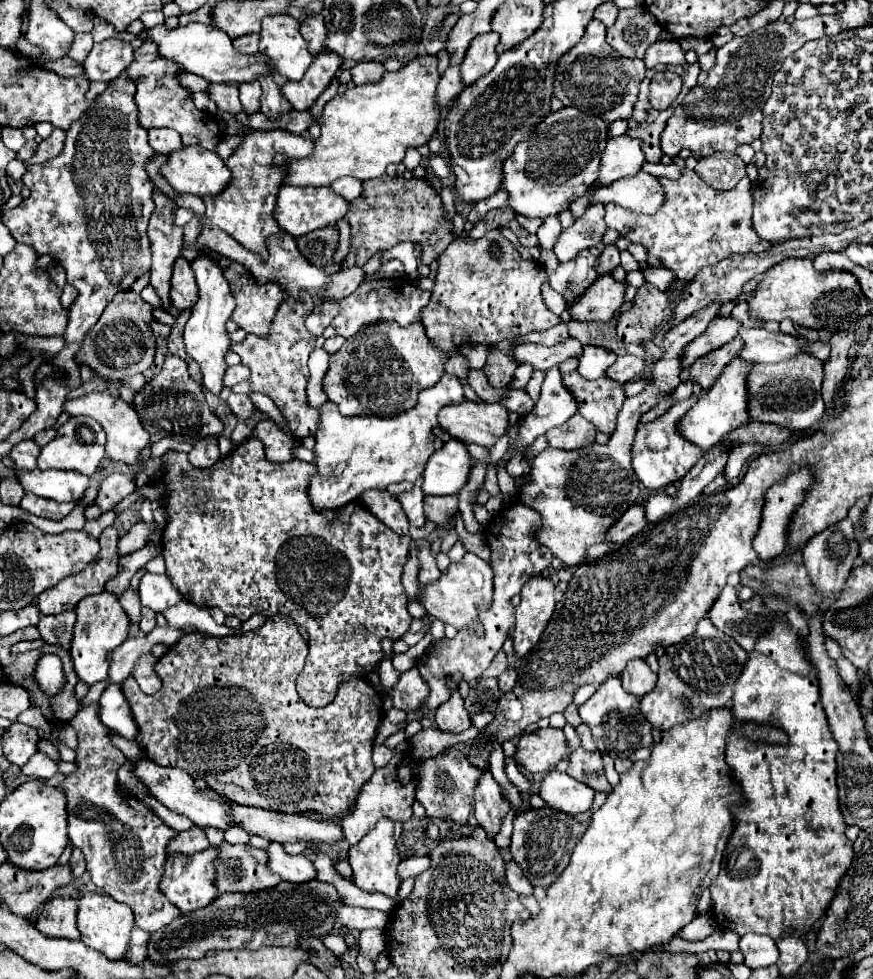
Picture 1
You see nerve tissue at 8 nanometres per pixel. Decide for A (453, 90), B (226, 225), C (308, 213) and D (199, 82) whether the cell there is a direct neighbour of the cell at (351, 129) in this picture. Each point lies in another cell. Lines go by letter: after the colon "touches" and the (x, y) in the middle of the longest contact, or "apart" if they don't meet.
A: touches (435, 94)
B: touches (305, 157)
C: touches (307, 185)
D: apart

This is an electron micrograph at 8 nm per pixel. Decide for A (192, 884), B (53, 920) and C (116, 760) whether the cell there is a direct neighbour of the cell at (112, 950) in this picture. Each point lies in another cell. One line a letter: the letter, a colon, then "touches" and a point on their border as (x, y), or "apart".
A: apart
B: touches (76, 921)
C: touches (123, 904)

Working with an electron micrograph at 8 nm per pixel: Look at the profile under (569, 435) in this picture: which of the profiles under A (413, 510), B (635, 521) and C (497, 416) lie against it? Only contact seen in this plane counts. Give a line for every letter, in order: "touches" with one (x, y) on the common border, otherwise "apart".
A: apart
B: apart
C: apart

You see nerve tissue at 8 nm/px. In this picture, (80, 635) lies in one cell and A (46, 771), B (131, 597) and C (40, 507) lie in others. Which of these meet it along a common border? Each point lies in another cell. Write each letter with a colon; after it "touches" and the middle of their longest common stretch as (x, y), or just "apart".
A: apart
B: touches (123, 609)
C: apart

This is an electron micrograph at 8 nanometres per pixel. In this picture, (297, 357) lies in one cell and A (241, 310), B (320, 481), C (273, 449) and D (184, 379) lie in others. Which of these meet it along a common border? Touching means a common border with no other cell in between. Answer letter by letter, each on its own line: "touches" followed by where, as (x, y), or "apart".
A: touches (271, 321)
B: touches (320, 421)
C: touches (292, 434)
D: apart

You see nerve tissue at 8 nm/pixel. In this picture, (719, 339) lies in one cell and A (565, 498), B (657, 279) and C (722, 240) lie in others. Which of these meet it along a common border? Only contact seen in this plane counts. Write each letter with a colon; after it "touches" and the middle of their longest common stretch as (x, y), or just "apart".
A: touches (695, 339)
B: apart
C: apart

